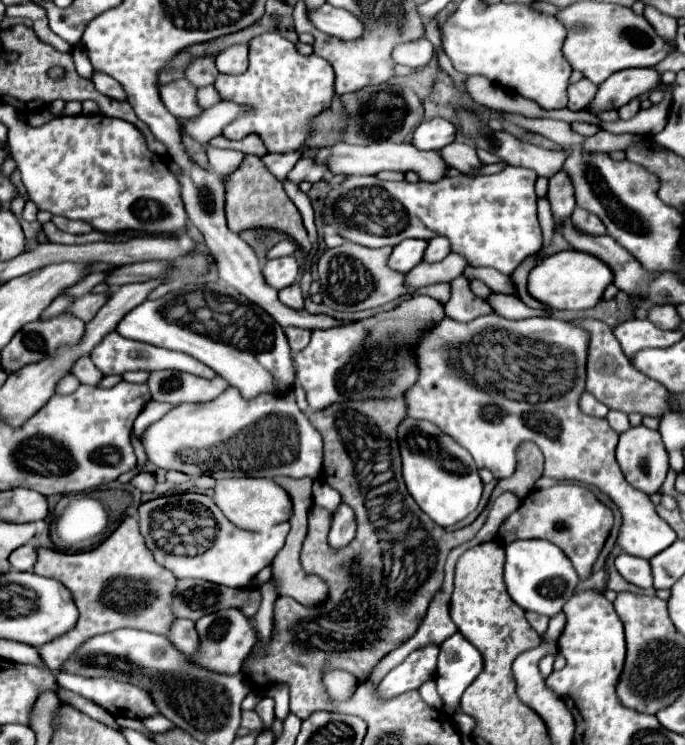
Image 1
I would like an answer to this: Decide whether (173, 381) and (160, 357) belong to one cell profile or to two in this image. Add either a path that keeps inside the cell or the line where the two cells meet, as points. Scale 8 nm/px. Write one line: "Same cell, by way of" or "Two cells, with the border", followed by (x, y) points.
Two cells, with the border (149, 373), (160, 370), (177, 370), (207, 379), (216, 378), (217, 375)

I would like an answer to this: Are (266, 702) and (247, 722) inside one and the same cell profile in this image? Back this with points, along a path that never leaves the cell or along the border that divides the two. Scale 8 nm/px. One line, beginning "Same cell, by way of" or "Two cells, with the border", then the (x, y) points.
Two cells, with the border (254, 710), (256, 711), (256, 714), (258, 714), (258, 716), (261, 718), (263, 730)

